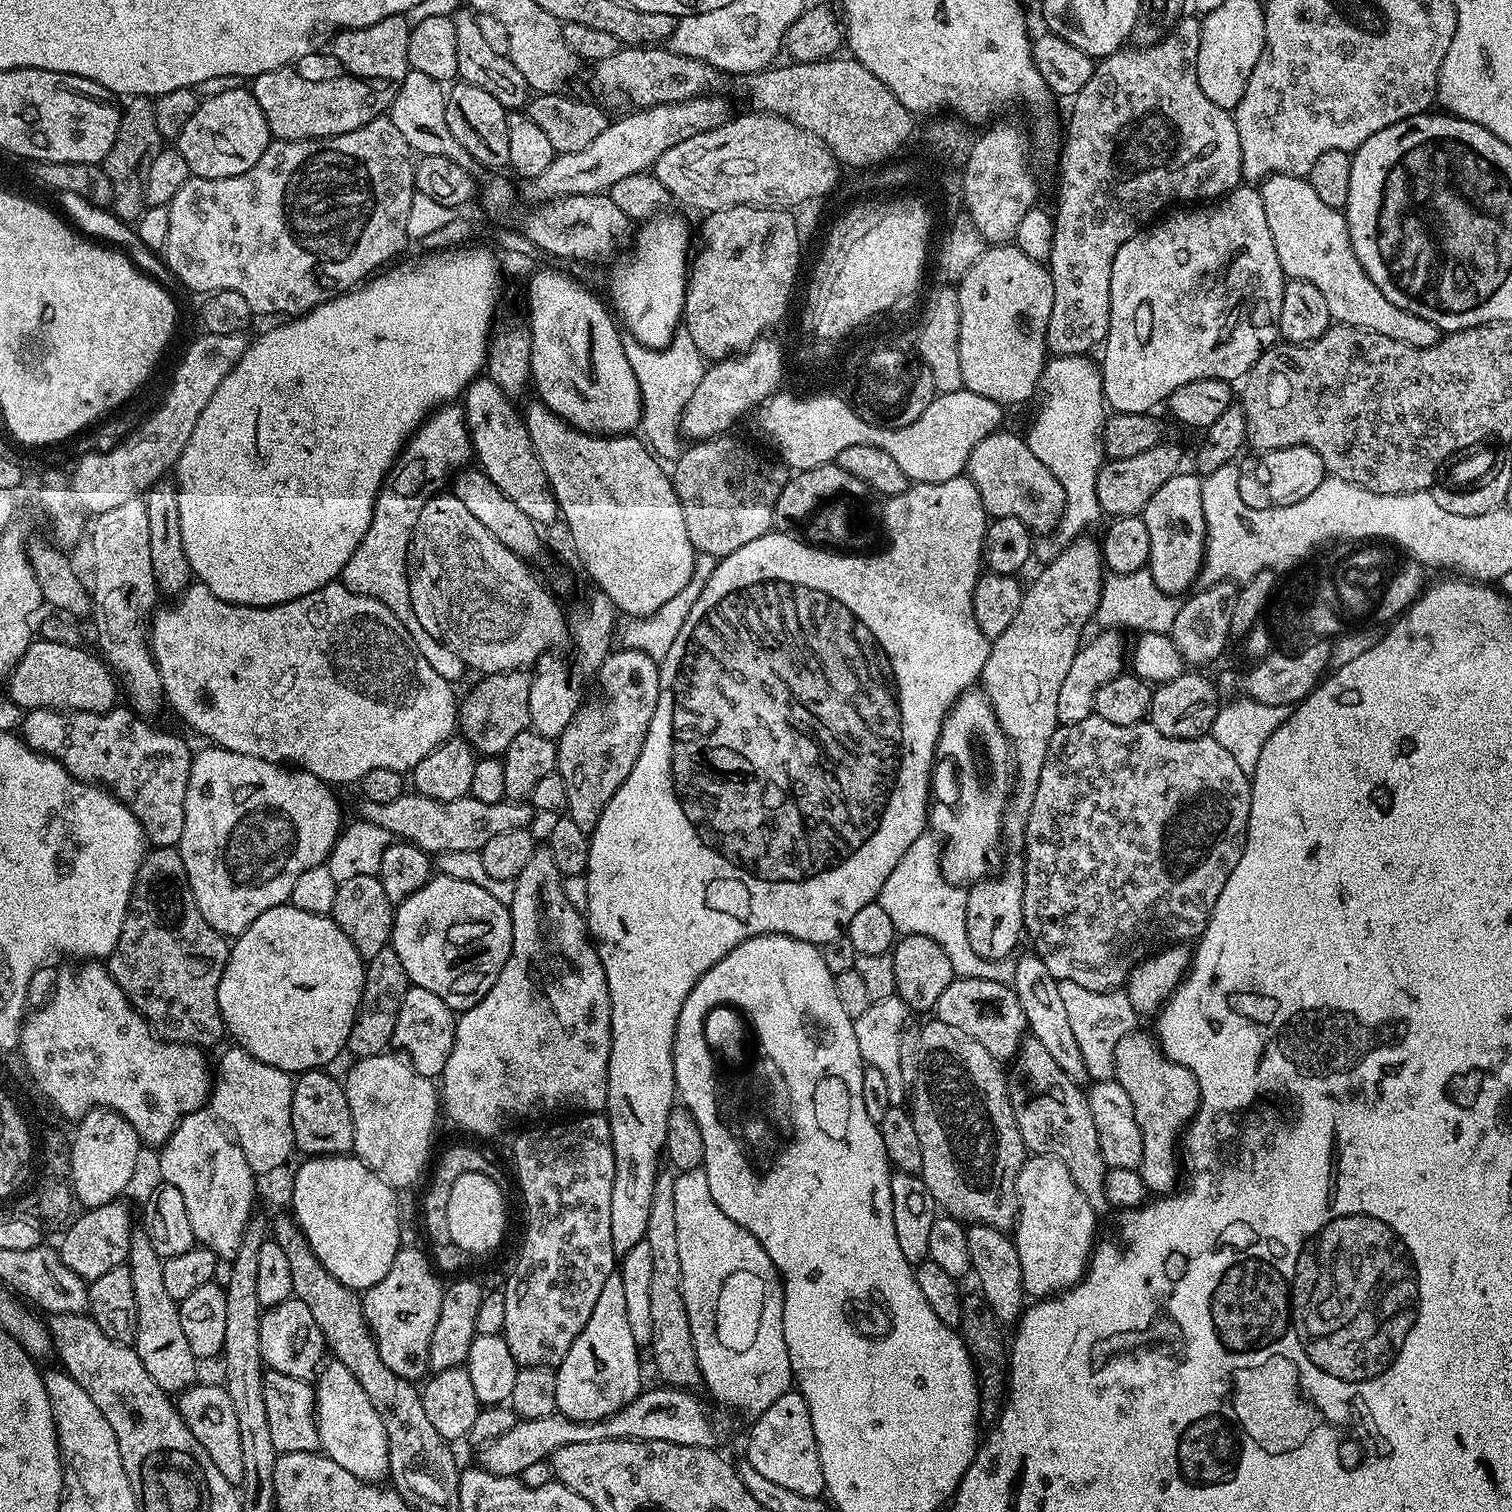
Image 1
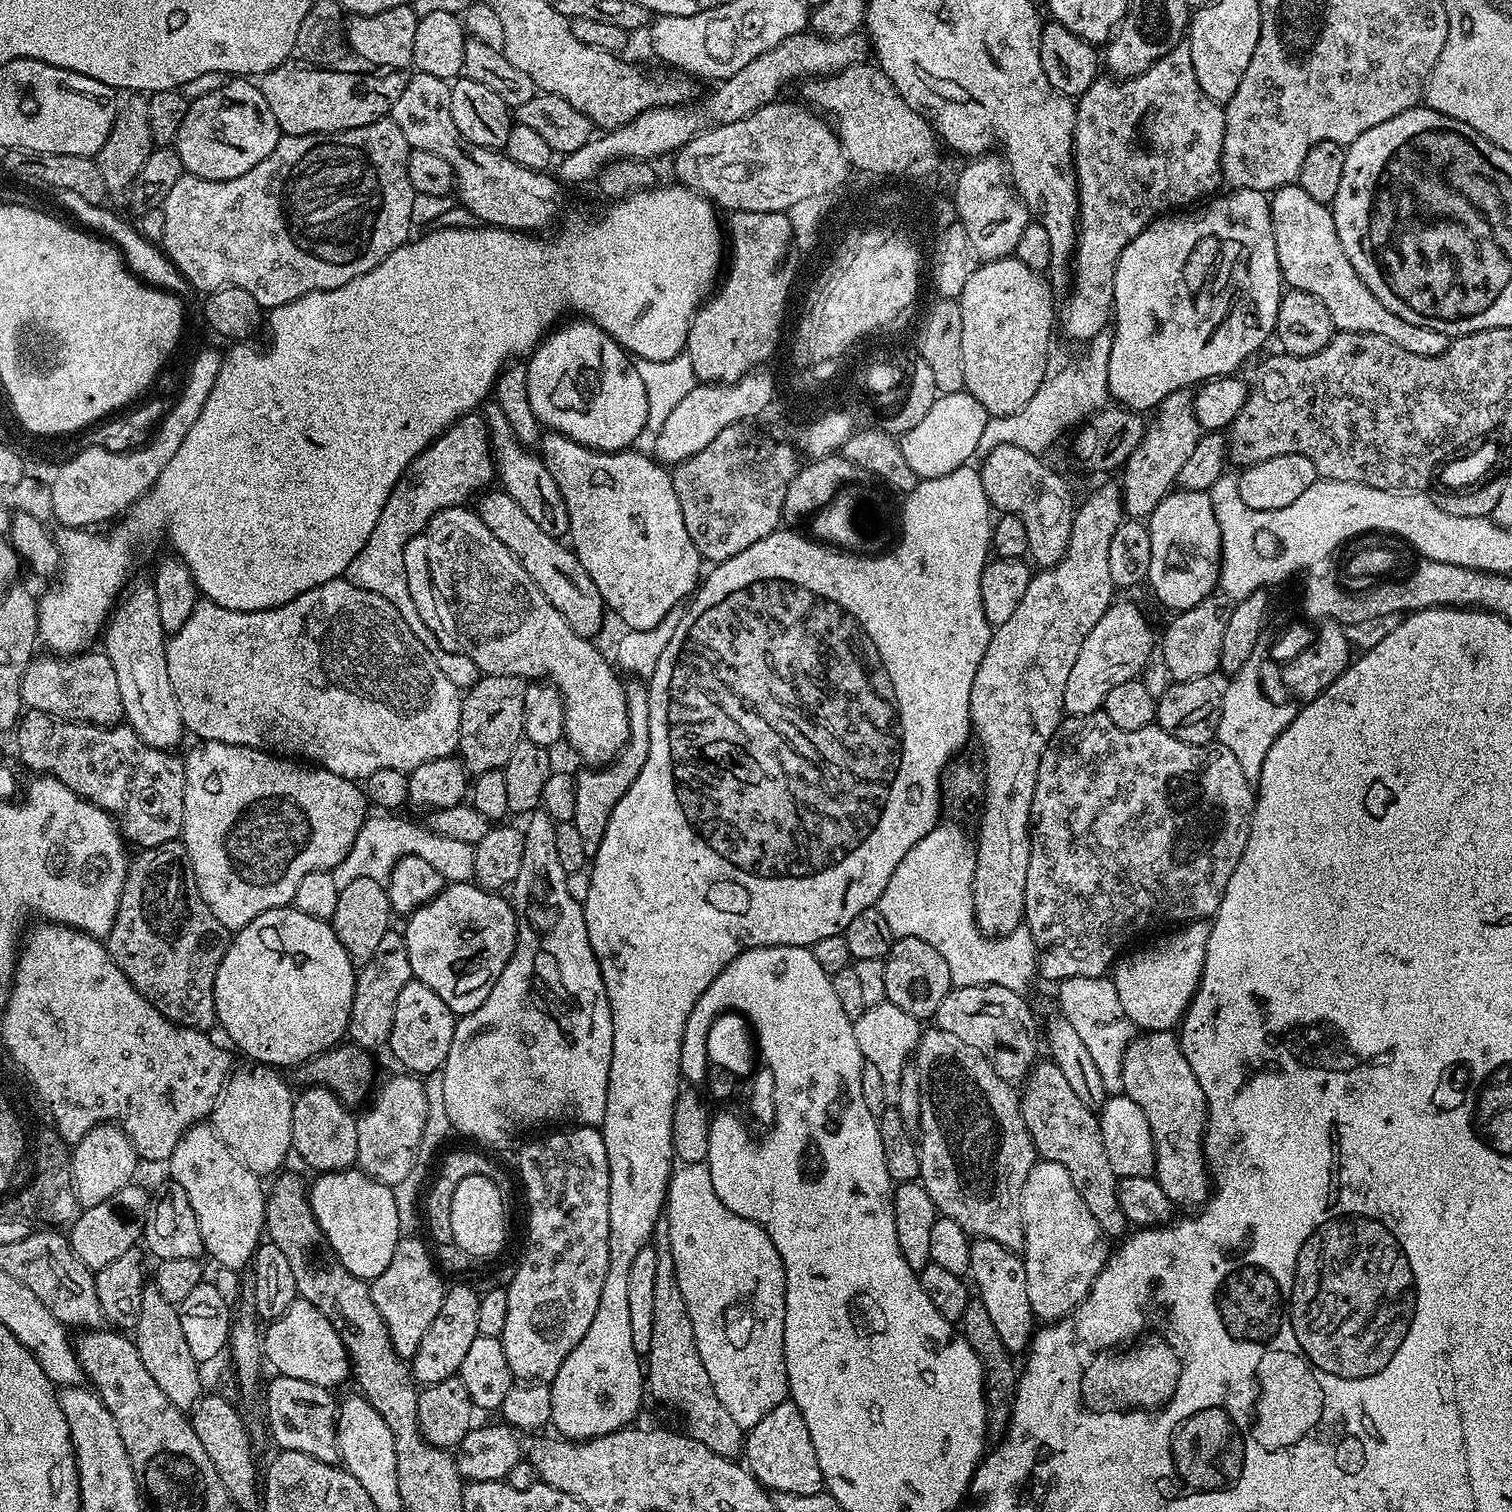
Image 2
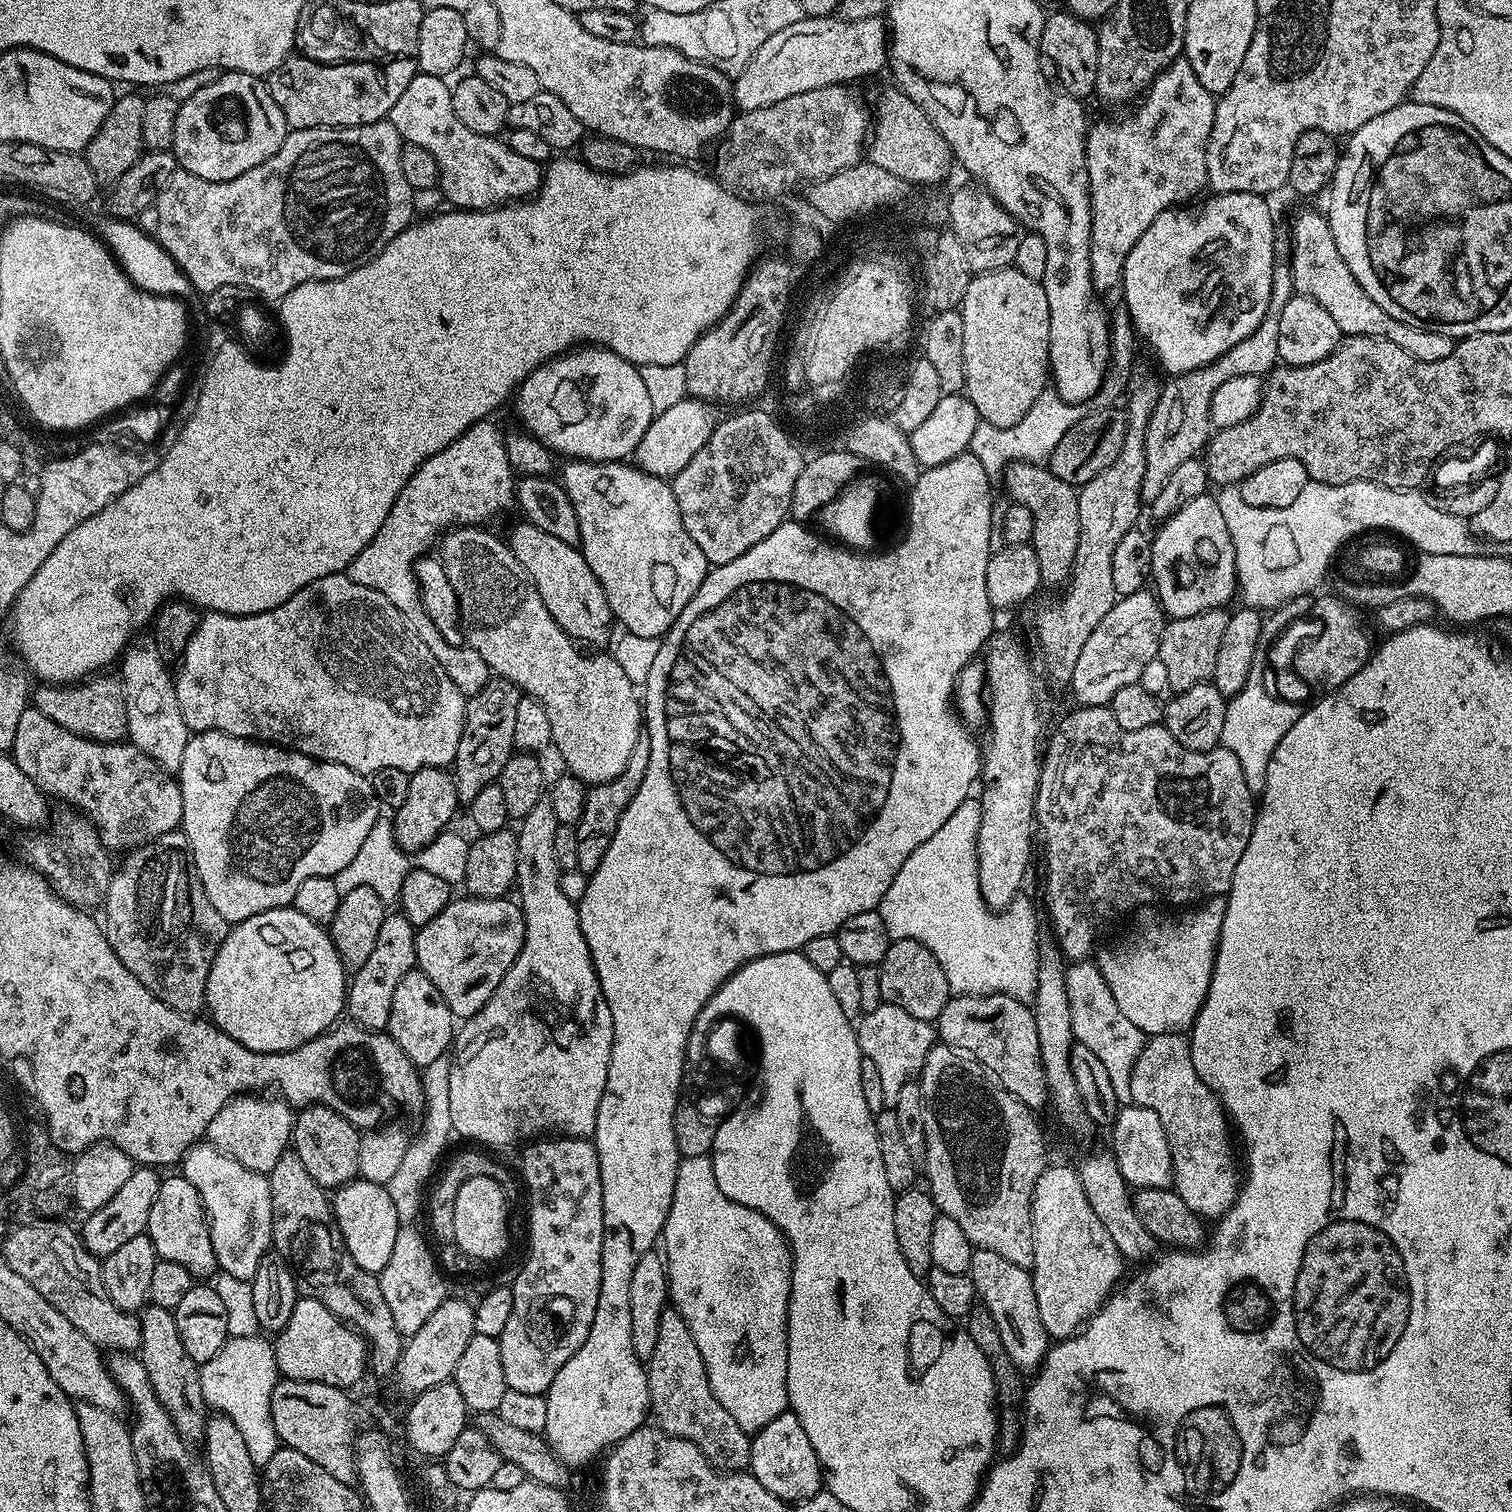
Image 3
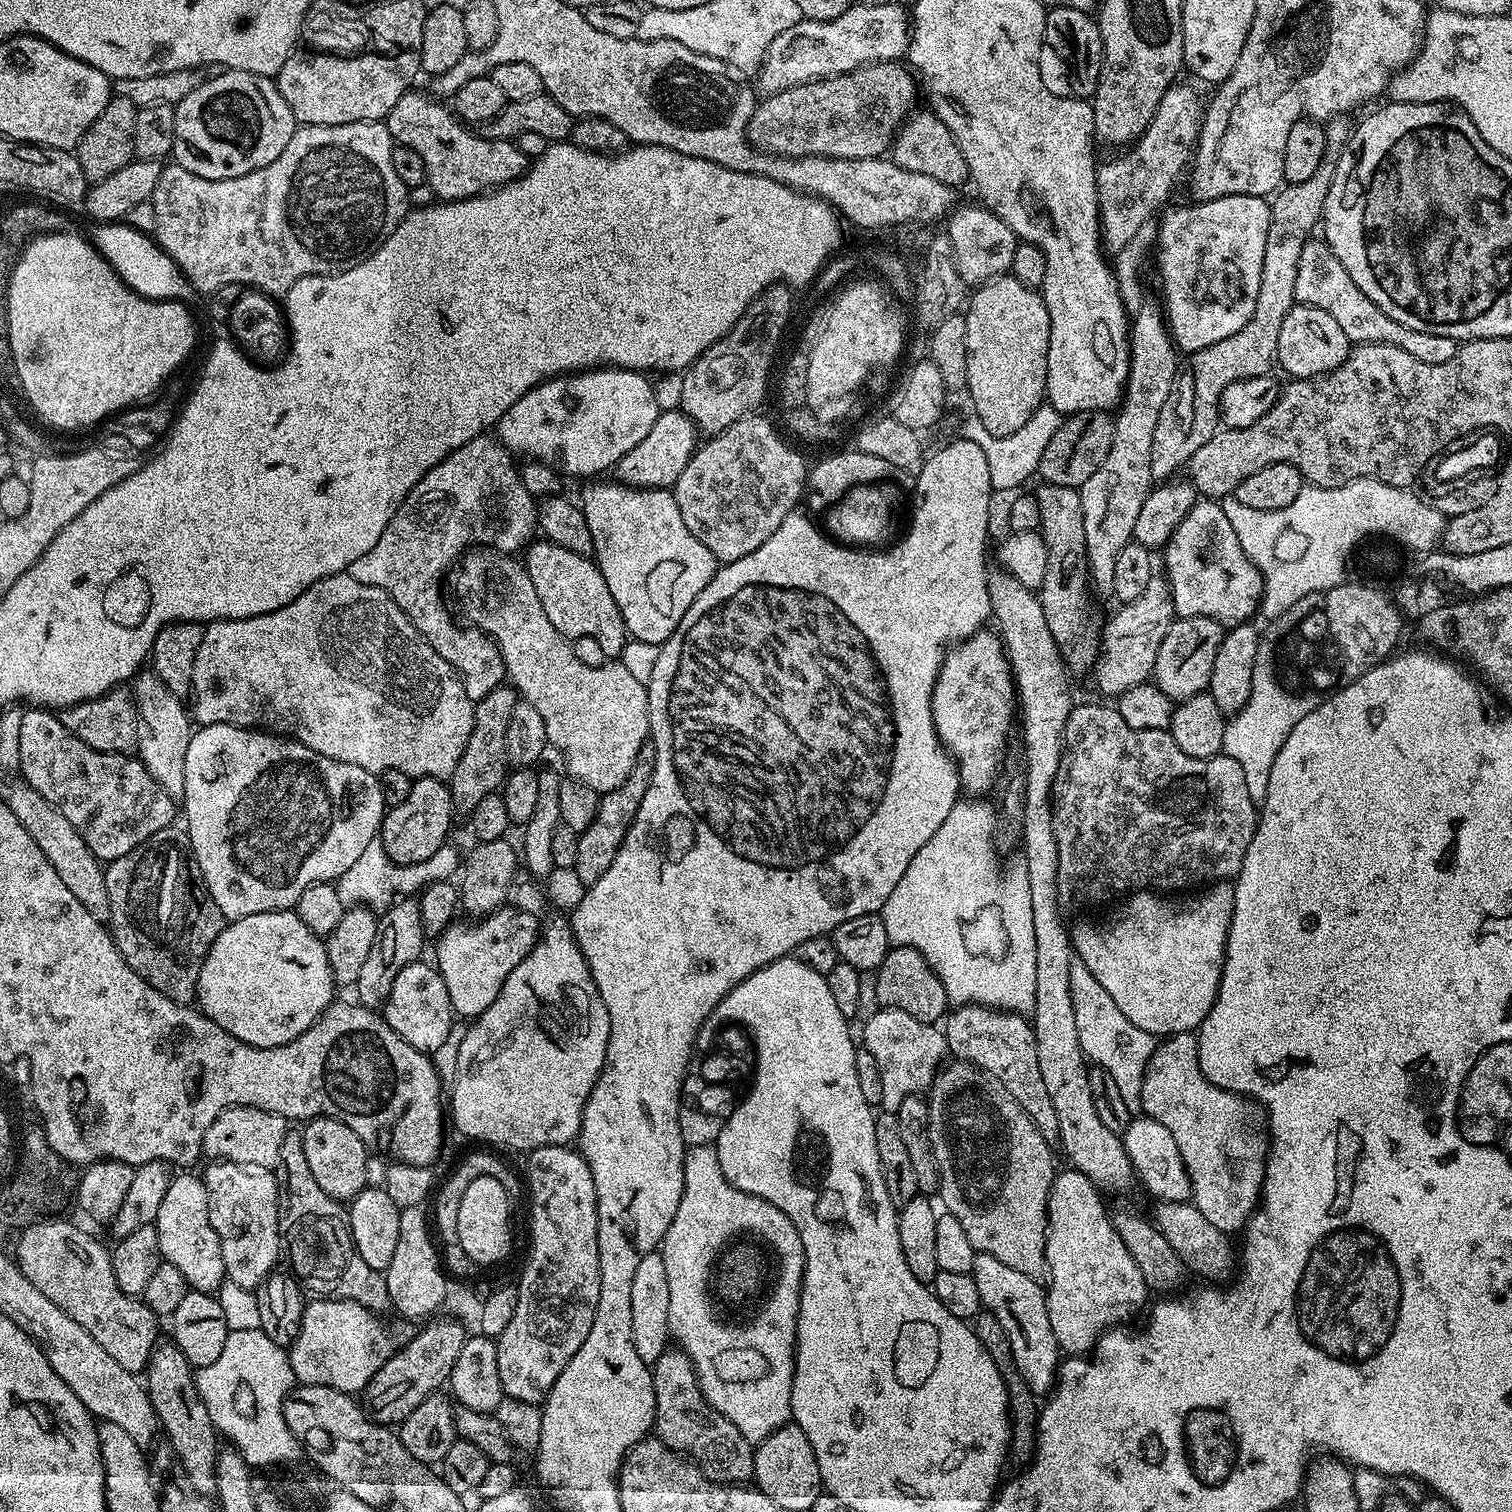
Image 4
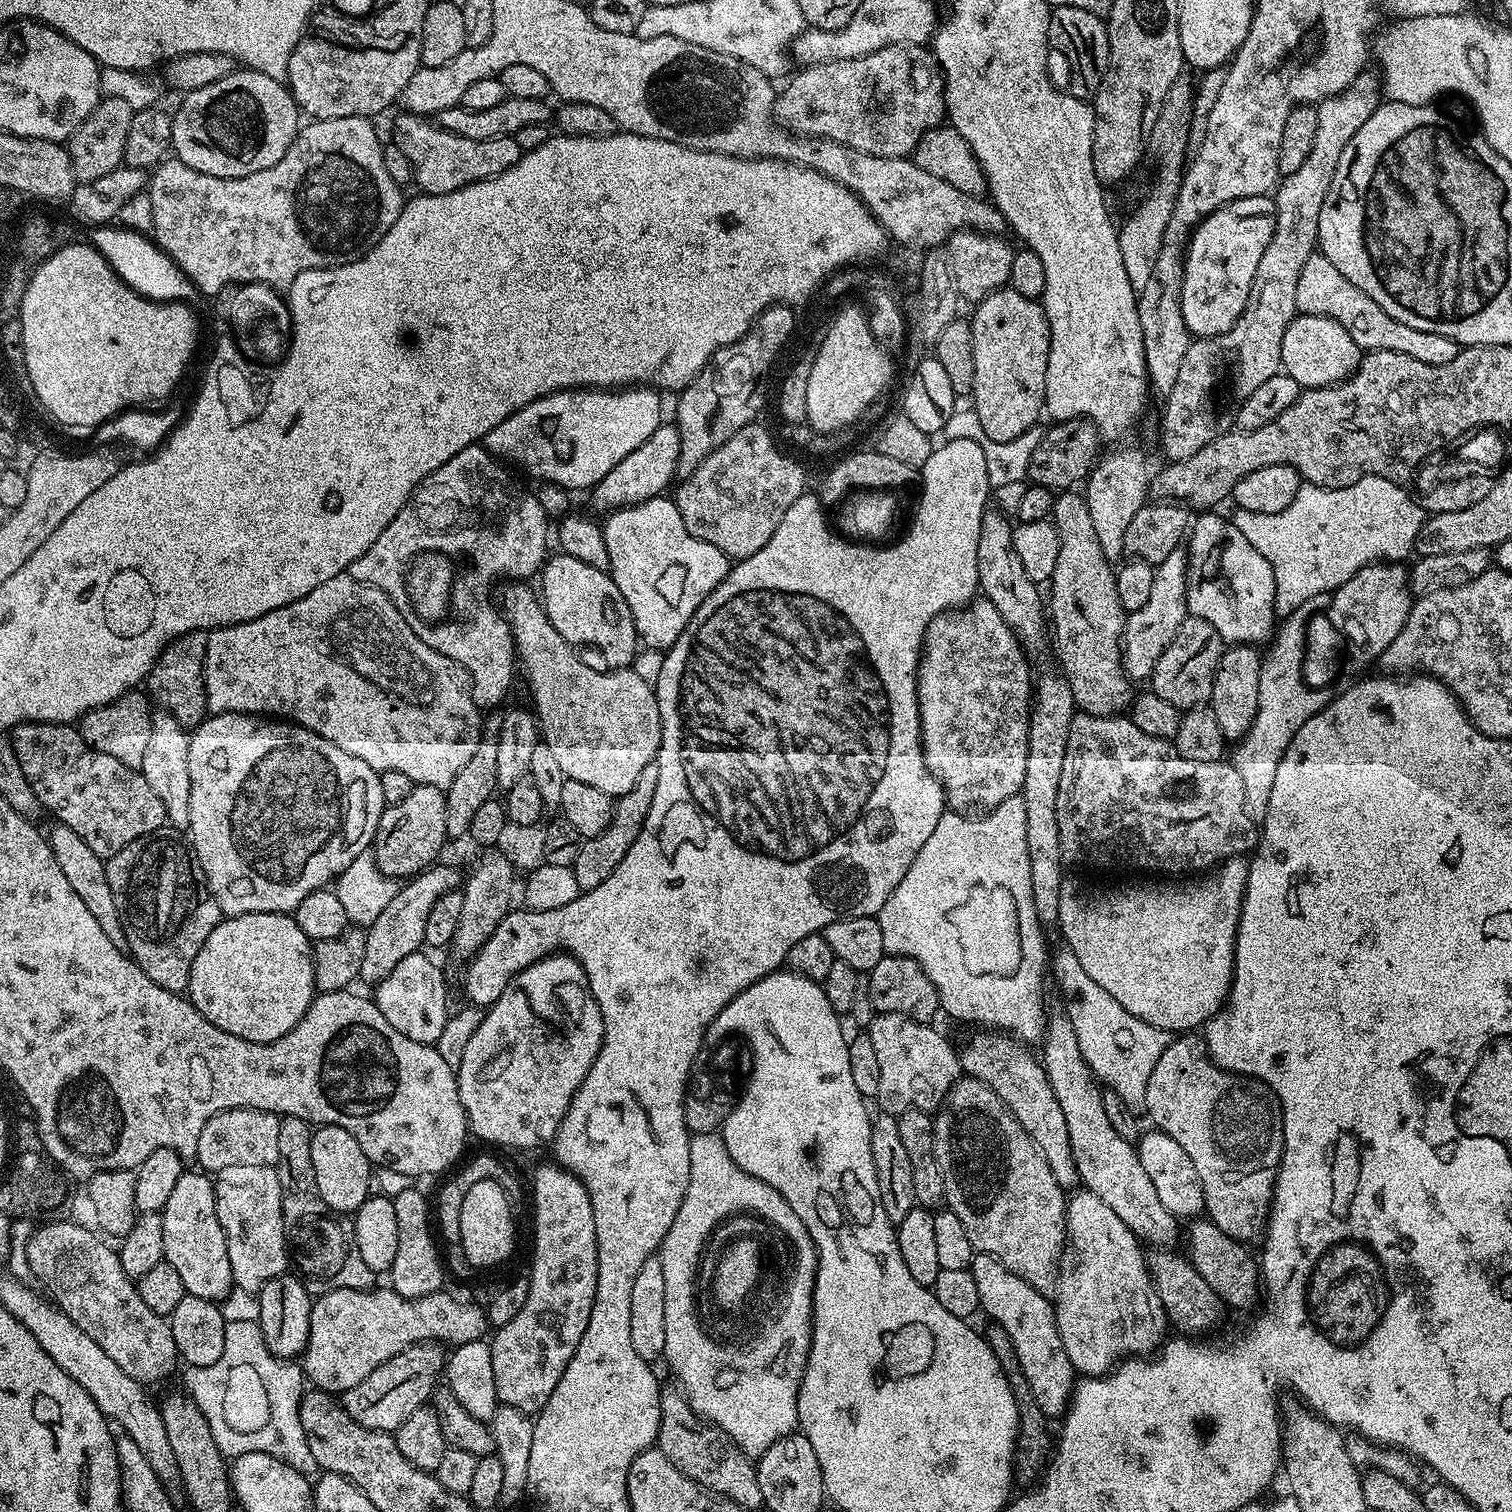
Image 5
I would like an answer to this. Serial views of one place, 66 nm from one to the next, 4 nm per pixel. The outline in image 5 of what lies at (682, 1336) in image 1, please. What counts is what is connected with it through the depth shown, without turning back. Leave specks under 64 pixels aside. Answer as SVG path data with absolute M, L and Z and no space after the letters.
M661 1387L660 1429L656 1435L660 1452L701 1488L725 1500L732 1500L746 1510L760 1508L764 1503L758 1486L758 1474L753 1457L747 1456L719 1426L704 1419L692 1409L687 1396L679 1387Z

